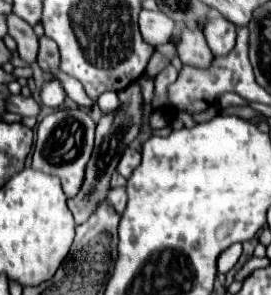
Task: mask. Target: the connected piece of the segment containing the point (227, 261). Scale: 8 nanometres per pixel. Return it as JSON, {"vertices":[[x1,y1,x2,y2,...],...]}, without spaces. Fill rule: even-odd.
{"vertices":[[233,243,229,249,225,249,221,255,219,255,219,261,217,261,217,269,219,273,227,273,235,267,237,259,241,255,241,243]]}

